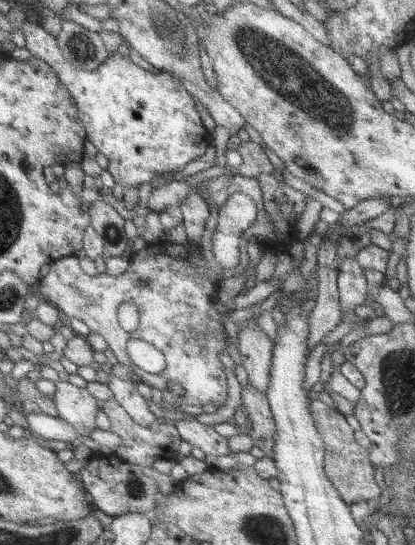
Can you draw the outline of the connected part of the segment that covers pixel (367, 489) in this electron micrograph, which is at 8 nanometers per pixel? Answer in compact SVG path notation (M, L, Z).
M322 400L311 401L310 413L325 445L323 467L344 503L350 507L358 501L376 500L383 496L384 492L374 479L375 468L370 461L369 449L356 441L355 431L346 422L345 416L324 404Z

